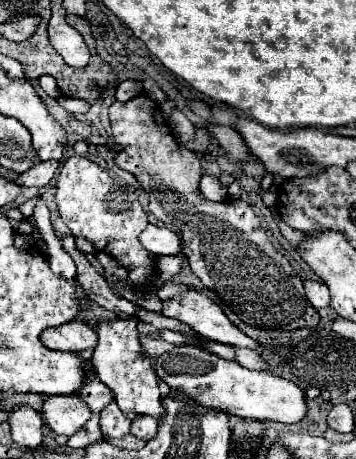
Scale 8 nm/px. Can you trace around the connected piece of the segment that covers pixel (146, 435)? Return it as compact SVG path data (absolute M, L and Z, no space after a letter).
M137 416L131 422L131 434L143 440L151 440L157 430L157 420L153 416Z

